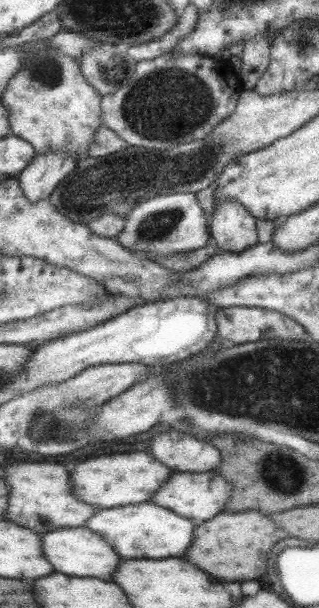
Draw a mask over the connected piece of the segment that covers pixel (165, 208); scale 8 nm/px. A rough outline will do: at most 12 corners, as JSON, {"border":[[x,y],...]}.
{"border":[[189,192],[135,206],[115,239],[168,257],[212,241]]}

